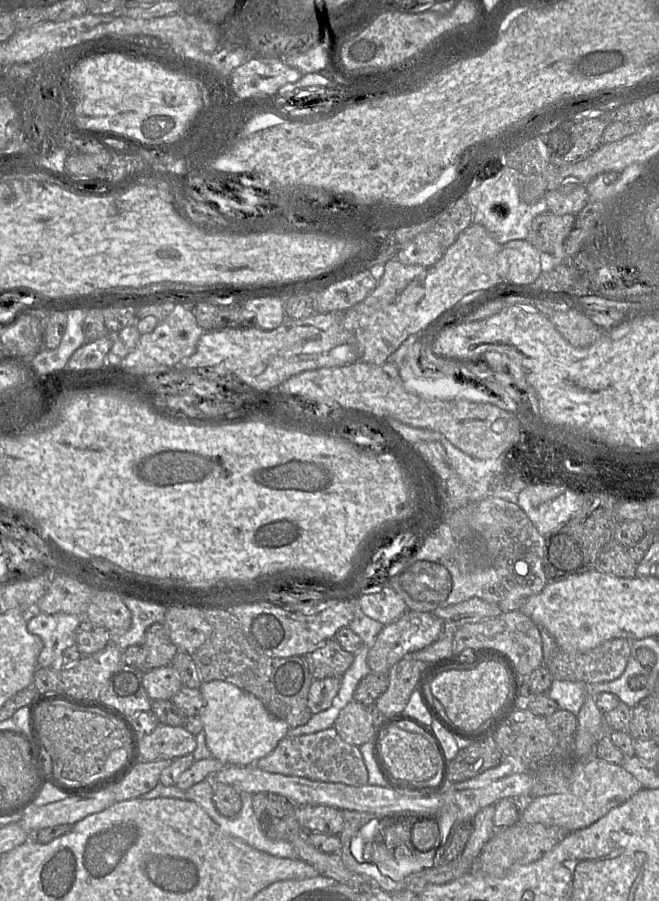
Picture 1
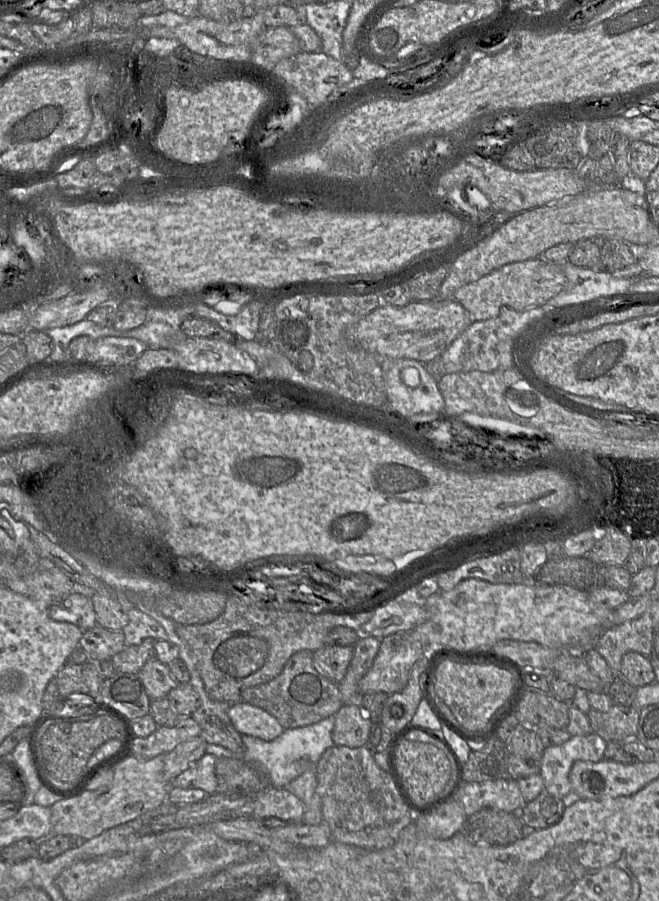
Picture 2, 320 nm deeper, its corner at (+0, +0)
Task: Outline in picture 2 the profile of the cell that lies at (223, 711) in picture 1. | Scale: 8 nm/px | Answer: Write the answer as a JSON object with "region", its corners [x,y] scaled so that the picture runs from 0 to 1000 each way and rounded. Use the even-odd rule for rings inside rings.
{"region":[[[370,778],[351,782],[346,795],[366,816],[373,815],[402,822],[419,820],[432,810],[405,789]]]}

